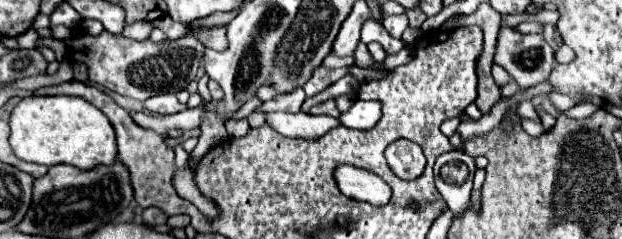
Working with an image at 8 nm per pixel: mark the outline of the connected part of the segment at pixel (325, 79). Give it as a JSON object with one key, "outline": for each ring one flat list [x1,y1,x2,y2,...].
{"outline":[[320,66,320,68,314,70,312,80,308,80,308,84,304,86,304,92,306,92,308,98,312,98,312,96,320,94,322,90,326,90,328,86,332,86,334,82,338,82,338,80,340,80,342,76,346,76,346,74,348,74,348,68,336,68,336,70,330,70,330,68]]}

